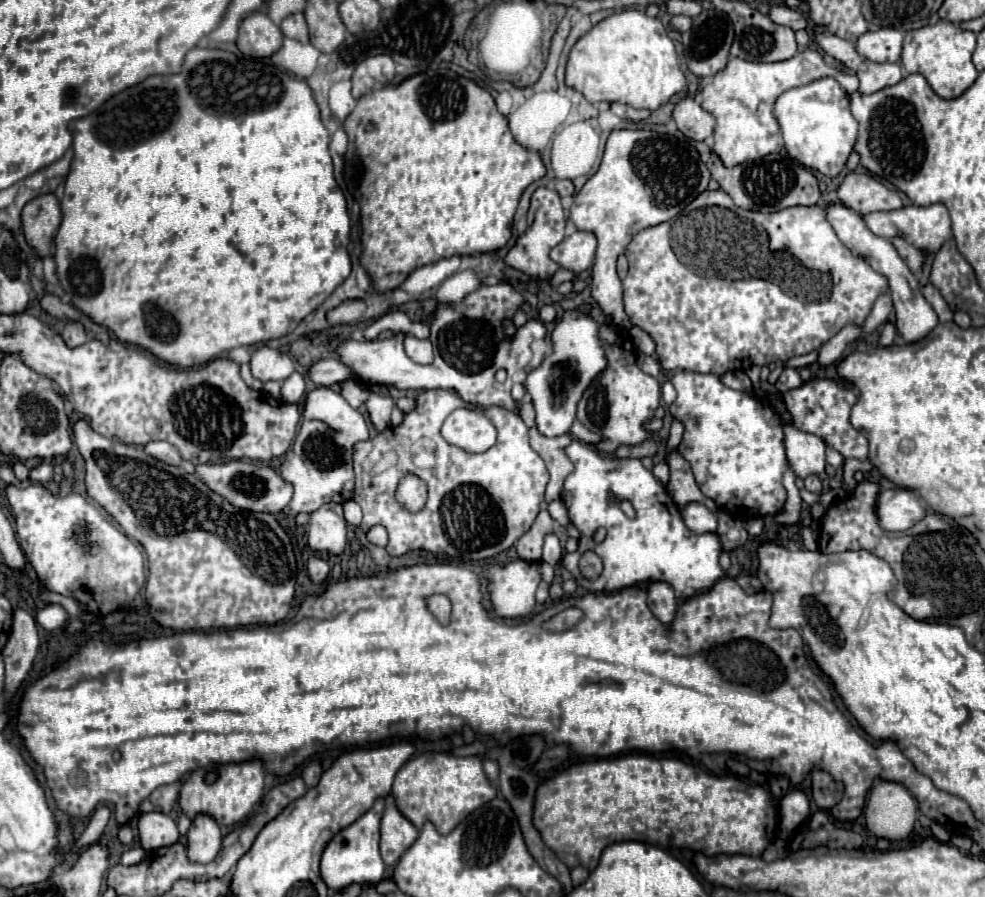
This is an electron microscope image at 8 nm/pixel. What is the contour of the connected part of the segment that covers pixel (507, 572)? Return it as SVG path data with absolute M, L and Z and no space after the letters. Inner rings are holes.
M514 560L508 562L506 566L488 566L484 568L484 576L488 580L488 594L490 594L490 602L494 612L500 618L510 618L510 620L520 620L524 616L528 616L534 606L536 606L536 590L538 584L542 582L542 574L540 574L540 564L538 562L526 562L526 560Z

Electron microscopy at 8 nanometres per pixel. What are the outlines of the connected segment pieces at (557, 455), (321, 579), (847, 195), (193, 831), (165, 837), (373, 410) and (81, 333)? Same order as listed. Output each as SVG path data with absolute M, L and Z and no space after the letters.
M526 400L520 404L518 414L522 416L524 424L528 426L528 434L530 434L530 446L534 448L534 452L538 452L538 456L544 460L548 472L550 472L550 482L546 488L546 502L558 500L562 494L562 486L566 476L574 470L574 466L570 464L570 458L566 456L566 444L570 444L570 436L558 436L558 438L546 438L536 430L534 424L534 408L532 404Z
M310 558L308 560L308 576L314 586L322 586L328 578L328 564L322 558Z
M848 172L838 188L838 198L862 216L878 210L902 208L902 200L894 190L888 190L882 182L862 172Z
M198 814L188 830L188 858L198 864L208 864L216 858L222 842L218 822L208 814Z
M162 812L142 814L138 820L138 836L144 850L170 846L170 844L176 844L180 838L176 822Z
M368 394L366 400L366 410L370 416L370 422L374 424L374 428L378 432L384 432L390 426L390 412L394 408L394 400L390 396L382 396L382 394Z
M68 322L68 324L64 326L64 330L62 330L62 338L64 338L64 342L66 342L70 348L80 346L80 344L84 344L84 342L88 340L86 330L84 330L84 326L82 326L80 322Z

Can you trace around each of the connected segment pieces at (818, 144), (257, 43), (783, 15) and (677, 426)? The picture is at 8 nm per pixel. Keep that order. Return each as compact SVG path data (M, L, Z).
M820 78L786 90L774 102L774 116L780 124L788 154L800 164L828 178L834 178L844 168L858 138L858 122L850 112L848 94L834 78Z
M254 12L240 24L236 46L246 56L266 58L282 46L282 32L266 14Z
M772 6L770 14L768 14L776 24L784 24L784 26L790 26L792 30L806 30L810 26L810 20L798 12L798 10L792 10L788 6Z
M672 422L672 428L670 428L670 436L668 436L668 444L666 444L666 456L672 454L674 450L678 450L678 444L682 440L682 432L684 432L684 426L680 422Z

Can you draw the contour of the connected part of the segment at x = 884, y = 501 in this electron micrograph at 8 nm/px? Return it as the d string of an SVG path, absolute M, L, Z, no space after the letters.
M906 488L882 490L876 504L876 516L882 530L902 532L926 516L918 496Z

